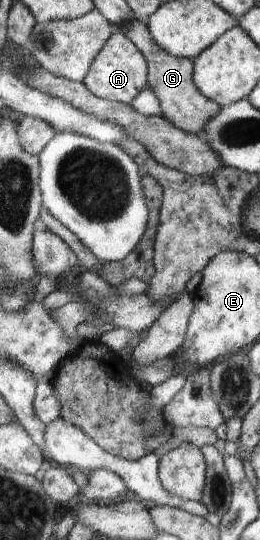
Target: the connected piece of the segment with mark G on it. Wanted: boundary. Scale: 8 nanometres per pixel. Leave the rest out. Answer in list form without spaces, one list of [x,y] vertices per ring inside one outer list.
[[[134,20],[126,24],[120,31],[136,44],[136,48],[146,56],[150,68],[149,70],[149,89],[159,97],[160,104],[164,112],[164,117],[172,122],[177,128],[184,132],[202,136],[204,128],[208,122],[220,112],[220,104],[206,97],[194,81],[195,60],[184,57],[173,56],[168,50],[164,50],[152,36],[152,32],[143,24],[142,21]]]

